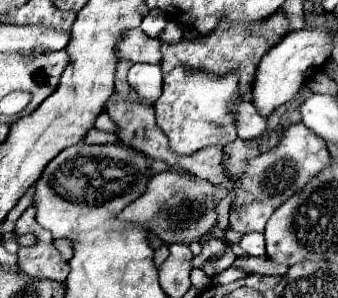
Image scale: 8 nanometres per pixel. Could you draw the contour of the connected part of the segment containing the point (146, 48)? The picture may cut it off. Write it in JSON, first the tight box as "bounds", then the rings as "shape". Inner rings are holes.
{"bounds":[118,28,162,64],"shape":[[[134,28],[134,30],[126,32],[126,40],[122,40],[122,48],[118,50],[118,58],[126,58],[132,62],[160,64],[162,62],[160,46],[162,46],[162,42],[158,38],[150,38],[140,28]]]}

